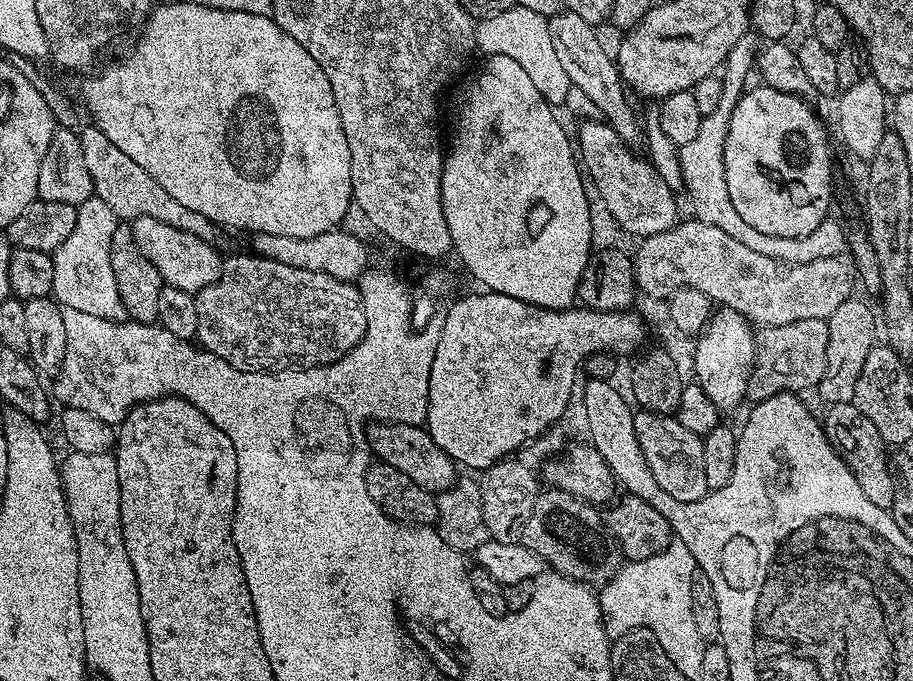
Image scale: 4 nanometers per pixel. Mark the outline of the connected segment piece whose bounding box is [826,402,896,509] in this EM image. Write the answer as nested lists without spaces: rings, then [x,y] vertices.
[[[855,403],[837,404],[831,411],[832,413],[828,416],[828,424],[826,420],[826,435],[829,441],[838,445],[858,486],[864,488],[866,498],[870,498],[874,502],[874,506],[891,509],[896,485],[890,467],[890,459],[888,460],[889,449],[883,438],[878,434],[876,427],[856,409]]]

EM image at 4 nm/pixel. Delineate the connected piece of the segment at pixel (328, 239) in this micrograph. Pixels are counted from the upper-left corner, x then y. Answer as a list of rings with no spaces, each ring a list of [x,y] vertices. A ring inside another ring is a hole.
[[[333,230],[322,234],[314,234],[314,238],[286,238],[286,234],[262,234],[258,232],[251,237],[251,240],[252,247],[250,248],[255,255],[273,259],[274,262],[286,263],[287,266],[310,270],[313,277],[326,278],[326,276],[329,276],[332,280],[352,280],[352,282],[356,282],[370,268],[368,248],[364,245],[367,243],[359,235],[352,235],[348,230]]]

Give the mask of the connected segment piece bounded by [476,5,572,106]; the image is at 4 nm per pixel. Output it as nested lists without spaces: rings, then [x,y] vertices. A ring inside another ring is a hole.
[[[520,5],[509,9],[501,9],[496,16],[490,16],[476,24],[477,49],[485,55],[502,55],[513,60],[525,70],[542,94],[545,101],[559,106],[572,92],[569,75],[563,69],[558,54],[555,53],[554,42],[551,41],[547,17],[532,12],[528,7]]]

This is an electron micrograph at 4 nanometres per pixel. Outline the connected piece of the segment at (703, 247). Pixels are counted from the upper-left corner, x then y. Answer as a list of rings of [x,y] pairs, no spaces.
[[[695,218],[681,219],[670,230],[666,230],[662,234],[654,234],[653,236],[645,236],[639,241],[640,244],[634,251],[634,267],[636,270],[636,286],[641,293],[644,292],[648,296],[661,296],[661,298],[667,297],[669,293],[673,291],[672,282],[674,278],[682,281],[683,285],[686,282],[692,282],[692,288],[698,284],[700,276],[710,268],[710,264],[714,264],[718,258],[724,258],[724,252],[728,248],[734,248],[730,246],[730,234],[726,234],[722,230],[718,230],[718,226],[710,226],[706,222]]]

